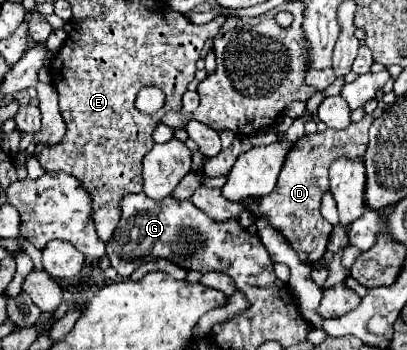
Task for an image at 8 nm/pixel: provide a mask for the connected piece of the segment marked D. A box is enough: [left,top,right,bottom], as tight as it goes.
[259,109,381,265]

